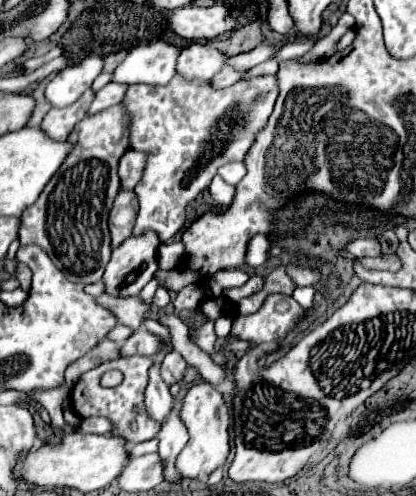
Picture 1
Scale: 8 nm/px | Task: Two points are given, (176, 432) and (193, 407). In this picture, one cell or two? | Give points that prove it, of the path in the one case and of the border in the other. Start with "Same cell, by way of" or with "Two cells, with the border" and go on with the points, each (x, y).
Two cells, with the border (181, 478), (181, 475), (175, 468), (175, 462), (189, 439), (186, 425), (183, 424), (182, 418), (179, 418), (179, 412), (183, 407), (183, 399)

